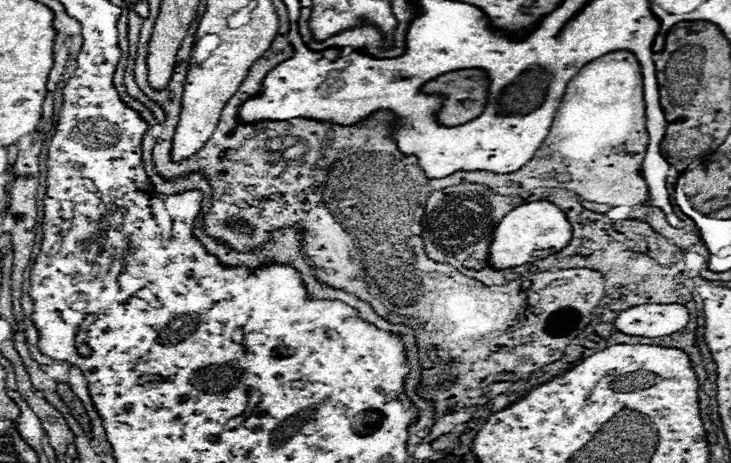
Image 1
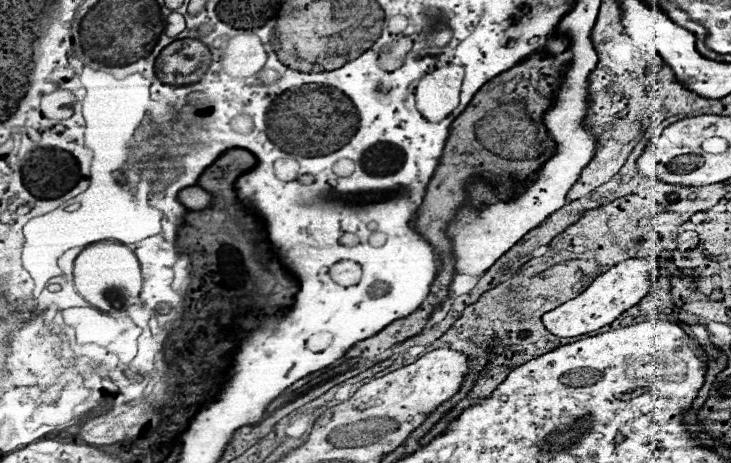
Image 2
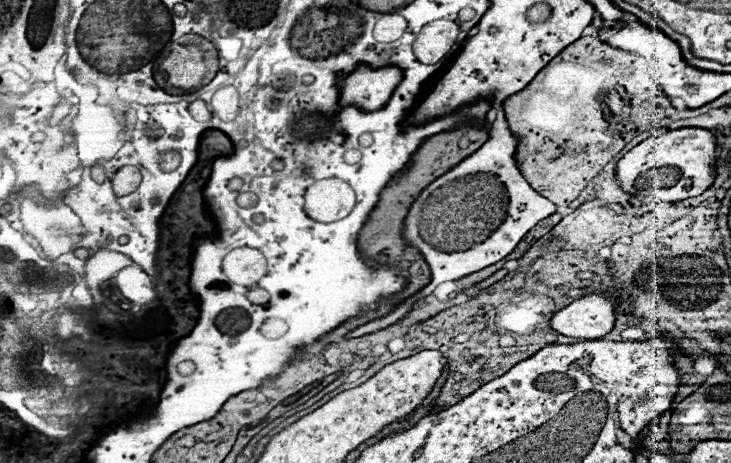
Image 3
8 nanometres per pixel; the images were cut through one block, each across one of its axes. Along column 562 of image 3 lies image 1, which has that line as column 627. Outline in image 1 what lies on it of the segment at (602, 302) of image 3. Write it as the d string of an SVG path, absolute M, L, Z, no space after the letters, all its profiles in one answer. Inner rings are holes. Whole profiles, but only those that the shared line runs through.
M638 304L622 310L614 326L626 336L660 338L670 336L688 322L688 308L682 304Z

